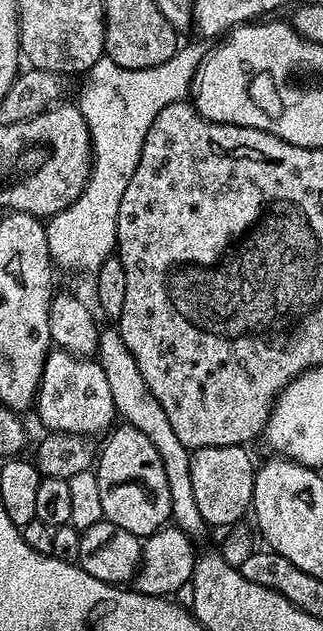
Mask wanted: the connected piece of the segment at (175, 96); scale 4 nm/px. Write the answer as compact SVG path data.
M182 45L175 55L164 61L164 65L152 65L152 69L124 69L103 57L96 61L96 65L92 65L90 71L85 72L81 80L82 92L76 98L76 106L80 109L90 134L90 176L73 205L45 220L50 258L59 268L94 273L104 260L115 254L120 201L124 198L124 189L128 189L128 181L132 181L132 173L136 173L136 165L140 165L140 149L144 149L144 137L148 137L148 129L152 129L152 121L156 121L156 113L160 113L160 109L185 100L191 94L194 76L197 75L203 58L204 51L200 48Z

